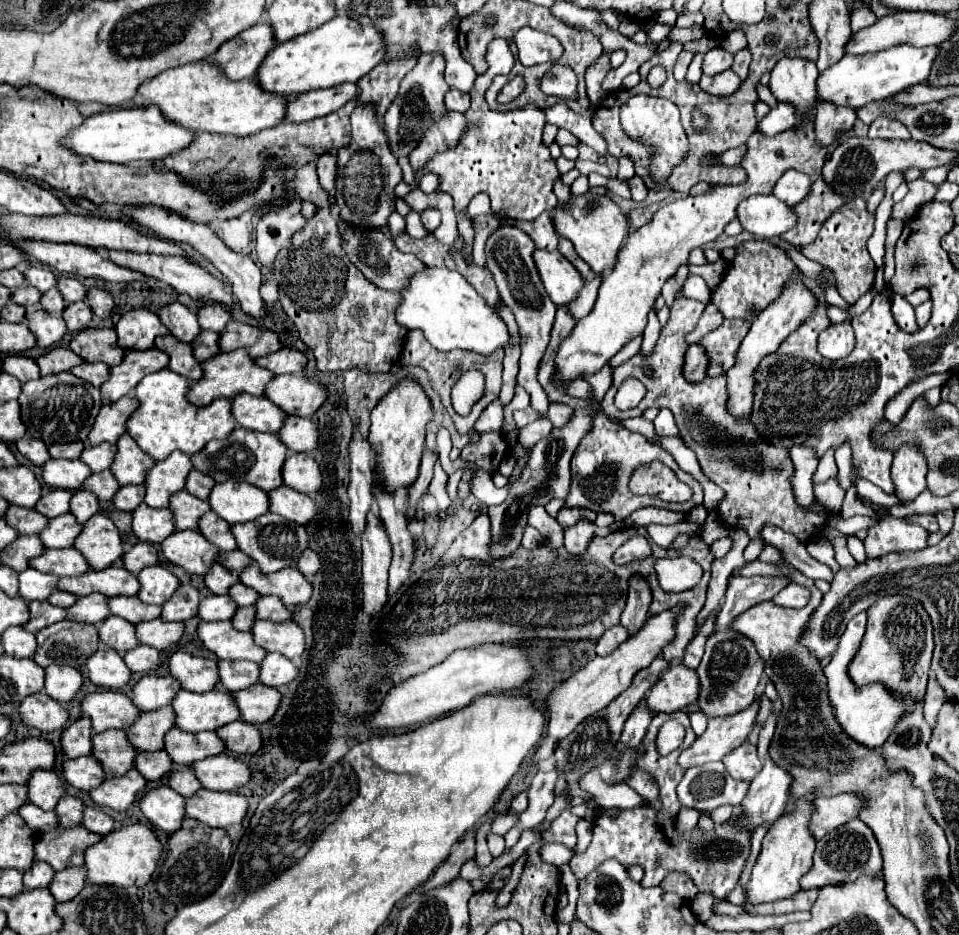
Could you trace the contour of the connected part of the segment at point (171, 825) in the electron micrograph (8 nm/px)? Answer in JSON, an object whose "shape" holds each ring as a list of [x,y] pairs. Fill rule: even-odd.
{"shape":[[[156,787],[146,791],[140,799],[142,815],[158,829],[172,833],[178,831],[184,819],[184,797],[170,787]]]}

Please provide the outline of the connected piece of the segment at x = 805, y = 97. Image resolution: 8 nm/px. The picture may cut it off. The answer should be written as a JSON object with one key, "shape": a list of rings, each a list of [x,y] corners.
{"shape":[[[782,57],[770,73],[770,91],[782,103],[792,103],[800,115],[816,101],[816,63],[798,57]]]}

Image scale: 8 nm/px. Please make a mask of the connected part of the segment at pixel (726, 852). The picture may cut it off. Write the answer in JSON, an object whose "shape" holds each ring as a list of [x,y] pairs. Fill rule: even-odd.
{"shape":[[[672,713],[672,715],[656,715],[640,743],[640,747],[632,751],[624,751],[620,759],[606,759],[600,767],[600,775],[606,785],[618,785],[624,783],[632,771],[646,771],[652,781],[658,785],[658,799],[662,803],[662,809],[656,811],[650,801],[644,801],[642,805],[630,809],[630,811],[618,811],[616,817],[610,815],[610,809],[600,809],[596,815],[596,823],[592,825],[592,843],[584,853],[576,853],[570,859],[570,867],[576,875],[576,879],[584,879],[590,871],[594,871],[602,861],[616,859],[624,867],[640,865],[644,869],[644,887],[656,887],[664,875],[672,871],[688,871],[692,875],[692,881],[698,887],[698,893],[712,893],[714,899],[726,899],[728,893],[738,885],[740,875],[744,871],[746,859],[750,857],[750,837],[752,831],[732,831],[732,819],[720,823],[714,827],[714,831],[702,831],[700,827],[694,827],[690,833],[680,833],[676,827],[676,815],[680,809],[680,801],[676,795],[676,787],[680,779],[684,777],[684,771],[680,771],[680,765],[676,763],[680,751],[684,747],[690,747],[696,741],[696,735],[690,727],[688,713]],[[668,719],[678,719],[686,727],[684,743],[678,747],[678,751],[672,751],[666,757],[656,755],[654,739],[660,725]],[[644,749],[644,753],[640,753]]]}

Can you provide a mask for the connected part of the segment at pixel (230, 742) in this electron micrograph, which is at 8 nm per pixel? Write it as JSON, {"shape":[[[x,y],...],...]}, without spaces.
{"shape":[[[234,721],[234,723],[228,723],[224,727],[220,727],[220,731],[216,731],[222,735],[224,739],[224,745],[230,753],[236,753],[236,755],[250,755],[250,753],[256,753],[262,745],[262,737],[260,737],[260,731],[246,723],[246,721]]]}

